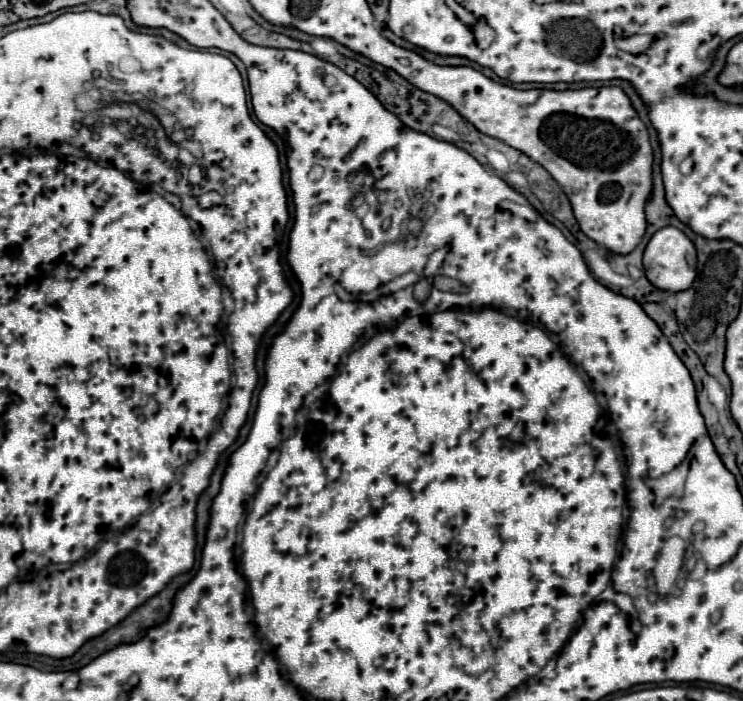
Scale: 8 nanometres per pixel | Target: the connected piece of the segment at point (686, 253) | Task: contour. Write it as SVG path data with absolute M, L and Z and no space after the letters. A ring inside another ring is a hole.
M662 227L652 235L644 251L644 269L648 281L662 291L684 291L696 277L696 249L694 243L676 227Z

